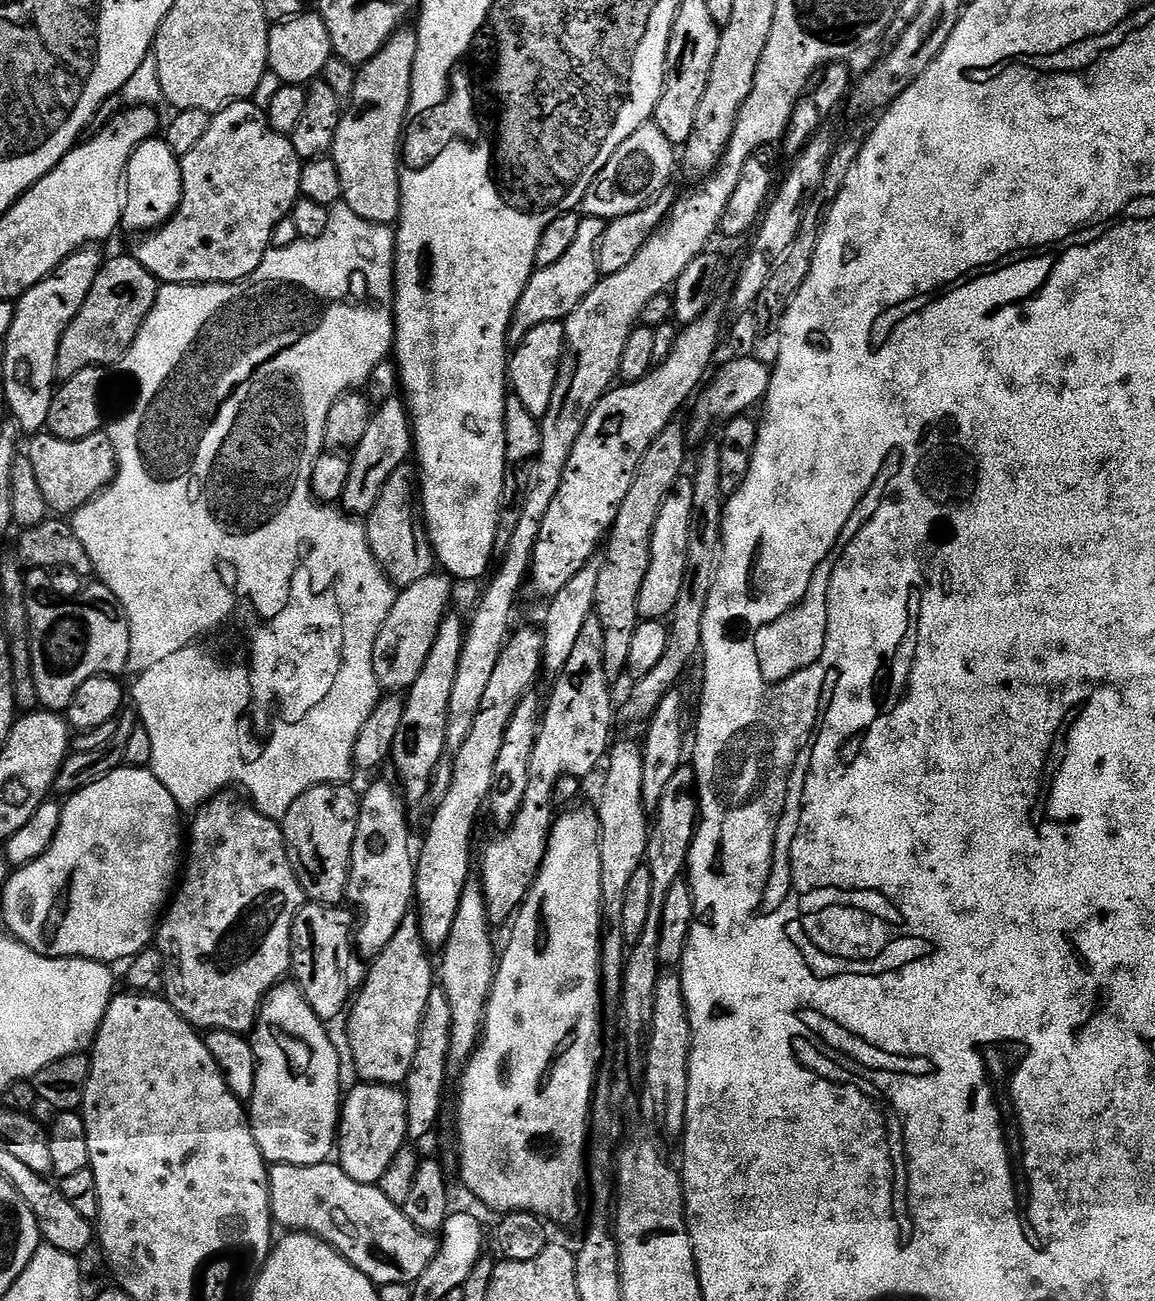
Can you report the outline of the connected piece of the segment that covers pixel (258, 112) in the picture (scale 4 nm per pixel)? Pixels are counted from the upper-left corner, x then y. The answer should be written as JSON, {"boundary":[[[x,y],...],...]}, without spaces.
{"boundary":[[[239,100],[230,106],[226,106],[221,112],[217,112],[213,115],[212,121],[210,122],[210,130],[206,130],[206,134],[198,141],[198,146],[194,146],[194,150],[190,150],[190,154],[186,154],[180,161],[184,193],[182,194],[182,202],[178,206],[178,210],[172,215],[170,220],[161,226],[161,228],[147,233],[147,235],[141,239],[144,241],[142,241],[136,249],[131,249],[130,255],[138,262],[142,262],[142,266],[146,266],[146,270],[150,270],[150,274],[154,274],[154,278],[160,281],[161,285],[233,284],[236,280],[244,280],[250,274],[254,274],[254,270],[258,270],[262,258],[267,254],[269,248],[272,247],[274,226],[278,226],[278,222],[289,219],[292,214],[293,206],[295,206],[297,200],[301,199],[301,167],[302,161],[300,155],[294,150],[291,139],[274,131],[270,126],[268,113],[265,109],[254,104],[252,100]]]}

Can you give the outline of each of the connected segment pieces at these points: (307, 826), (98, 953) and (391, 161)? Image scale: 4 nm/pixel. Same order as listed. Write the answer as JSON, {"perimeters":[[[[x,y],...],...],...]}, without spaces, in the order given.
{"perimeters":[[[[347,783],[319,784],[286,810],[282,821],[284,846],[292,858],[292,869],[309,901],[339,905],[348,895],[354,834],[358,830],[361,797]]],[[[121,766],[114,769],[108,776],[98,778],[90,786],[71,793],[63,801],[63,820],[59,826],[59,832],[46,854],[30,866],[15,869],[9,875],[8,880],[2,886],[4,892],[4,924],[9,933],[15,939],[20,940],[28,948],[34,949],[43,956],[54,956],[57,958],[75,958],[78,960],[99,960],[101,962],[113,962],[112,960],[131,961],[133,956],[143,952],[145,948],[153,943],[158,931],[158,925],[174,896],[174,889],[178,884],[178,877],[182,872],[182,853],[186,848],[186,828],[180,825],[182,810],[174,802],[170,790],[158,782],[158,778],[152,771],[144,766]]],[[[412,26],[399,28],[398,31],[386,42],[386,46],[382,46],[382,50],[378,50],[378,54],[374,54],[374,58],[370,58],[370,62],[366,62],[356,73],[356,85],[354,86],[354,94],[346,101],[346,107],[343,109],[340,121],[338,122],[338,130],[336,137],[332,143],[330,159],[338,166],[338,178],[342,178],[342,203],[350,206],[350,210],[354,210],[354,214],[358,214],[358,218],[366,218],[366,222],[374,222],[375,224],[395,225],[400,219],[400,169],[402,167],[402,137],[406,131],[406,117],[408,107],[410,106],[410,94],[412,93],[412,79],[414,78],[414,58],[418,58],[418,38],[416,37],[416,29]]]]}

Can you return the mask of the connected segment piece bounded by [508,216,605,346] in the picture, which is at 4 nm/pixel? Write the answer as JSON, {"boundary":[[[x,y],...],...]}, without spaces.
{"boundary":[[[584,216],[578,226],[578,234],[574,242],[567,248],[566,255],[558,258],[554,266],[536,268],[532,273],[530,282],[526,282],[526,290],[522,290],[522,298],[518,298],[518,306],[512,315],[512,321],[508,327],[508,343],[515,346],[534,330],[534,326],[542,326],[542,322],[561,322],[584,301],[586,294],[594,290],[594,286],[600,279],[598,270],[598,258],[596,251],[600,248],[600,239],[604,233],[605,221],[596,216]]]}

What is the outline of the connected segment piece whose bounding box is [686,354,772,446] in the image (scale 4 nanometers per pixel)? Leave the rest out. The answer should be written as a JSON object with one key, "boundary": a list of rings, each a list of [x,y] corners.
{"boundary":[[[752,354],[737,356],[740,356],[737,360],[722,365],[720,373],[716,377],[713,375],[707,381],[703,391],[695,397],[694,405],[696,404],[696,409],[692,412],[692,421],[687,421],[686,424],[686,435],[693,445],[699,446],[705,443],[709,439],[708,431],[715,424],[720,426],[738,416],[751,413],[751,408],[755,404],[757,407],[768,392],[770,378],[772,377],[769,365],[767,363],[764,365],[762,361],[755,360]]]}

